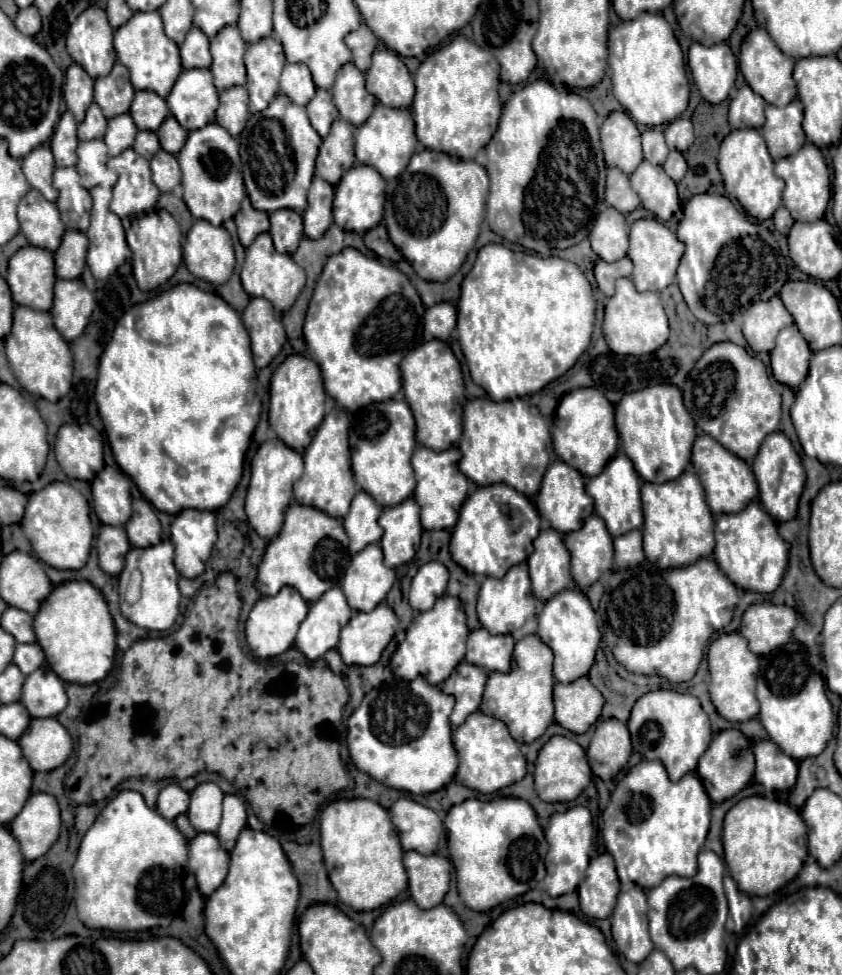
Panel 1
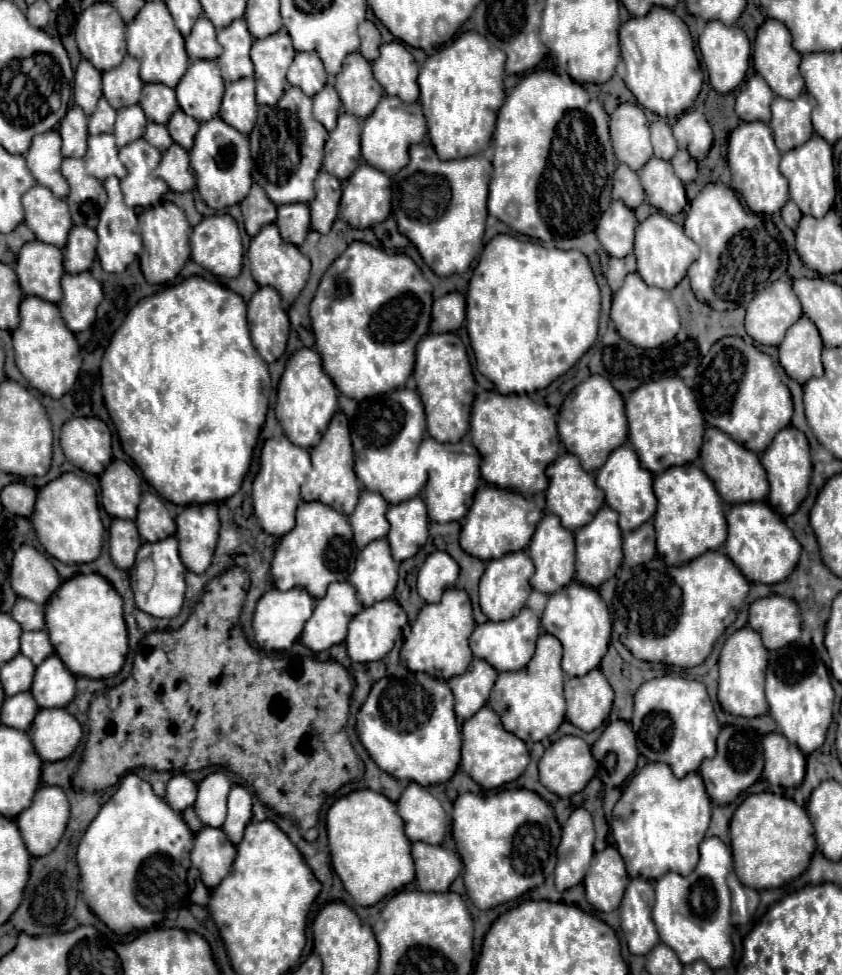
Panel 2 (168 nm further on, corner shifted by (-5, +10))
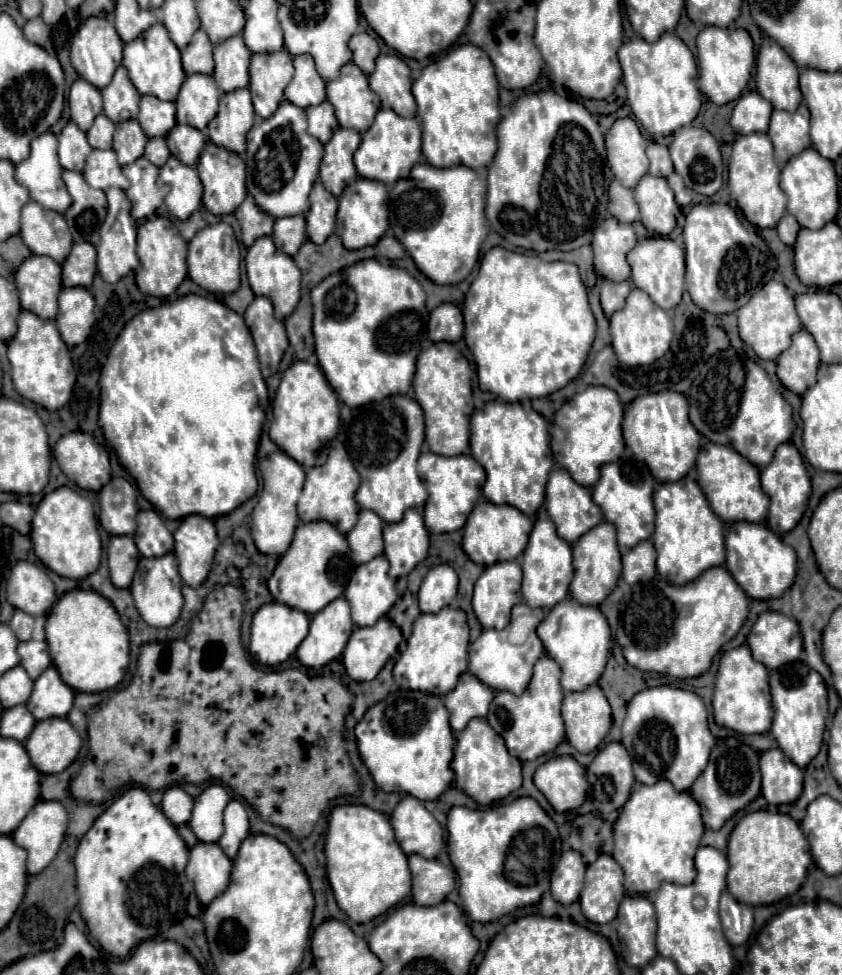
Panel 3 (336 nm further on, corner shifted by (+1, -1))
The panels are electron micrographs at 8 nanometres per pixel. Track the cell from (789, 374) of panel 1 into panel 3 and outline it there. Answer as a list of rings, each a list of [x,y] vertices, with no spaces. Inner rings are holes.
[[[802,328],[792,336],[792,344],[778,358],[778,378],[794,394],[804,394],[816,380],[820,358],[814,338]]]

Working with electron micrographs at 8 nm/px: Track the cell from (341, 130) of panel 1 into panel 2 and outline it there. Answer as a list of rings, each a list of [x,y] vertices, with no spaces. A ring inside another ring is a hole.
[[[350,113],[338,115],[338,125],[324,145],[324,169],[344,181],[360,165],[360,121]]]

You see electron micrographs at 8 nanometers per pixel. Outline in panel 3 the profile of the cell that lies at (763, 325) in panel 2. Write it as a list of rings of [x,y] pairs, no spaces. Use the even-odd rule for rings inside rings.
[[[772,278],[768,284],[764,284],[764,288],[760,288],[748,300],[748,304],[744,304],[736,314],[738,314],[740,338],[762,360],[778,360],[778,356],[784,352],[784,348],[788,348],[790,336],[802,328],[800,318],[796,314],[796,308],[794,308],[792,292],[776,278]]]

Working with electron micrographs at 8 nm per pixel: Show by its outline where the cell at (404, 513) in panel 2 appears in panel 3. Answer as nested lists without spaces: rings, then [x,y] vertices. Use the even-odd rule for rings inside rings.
[[[410,508],[400,524],[388,524],[384,528],[384,556],[390,562],[390,576],[400,578],[412,572],[428,554],[428,530],[418,510]]]

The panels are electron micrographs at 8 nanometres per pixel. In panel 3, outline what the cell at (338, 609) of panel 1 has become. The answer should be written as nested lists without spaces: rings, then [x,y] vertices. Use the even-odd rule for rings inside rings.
[[[344,598],[332,600],[328,608],[320,610],[310,622],[310,634],[300,644],[296,656],[306,668],[322,668],[340,658],[344,644],[352,634],[350,604]]]

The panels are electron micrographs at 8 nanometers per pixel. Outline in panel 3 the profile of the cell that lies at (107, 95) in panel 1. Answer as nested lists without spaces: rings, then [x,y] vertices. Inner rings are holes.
[[[120,66],[114,72],[112,82],[106,88],[102,88],[102,98],[104,98],[104,114],[112,122],[124,122],[136,118],[140,94],[134,88],[128,70],[124,66]]]

